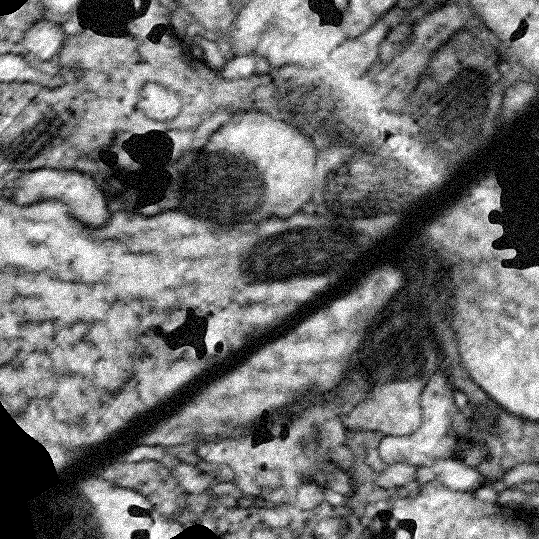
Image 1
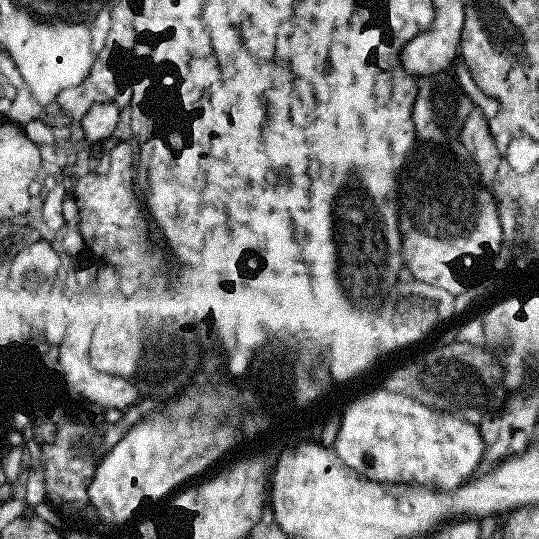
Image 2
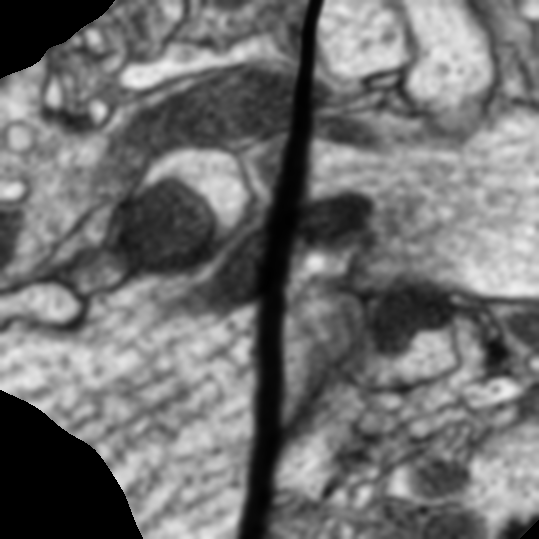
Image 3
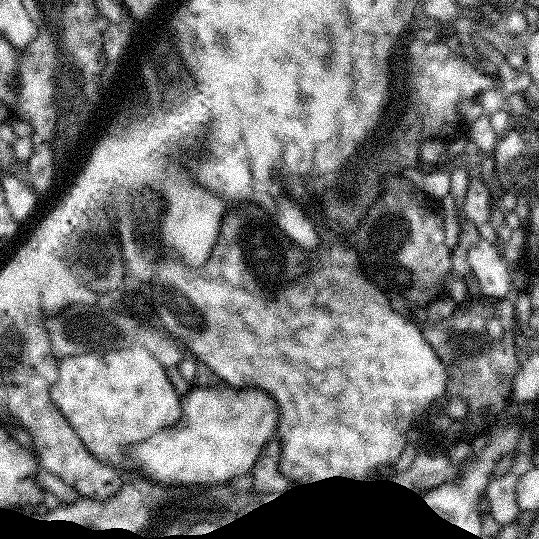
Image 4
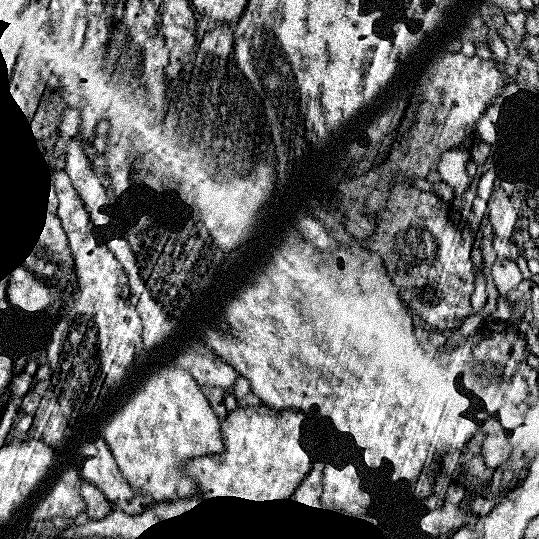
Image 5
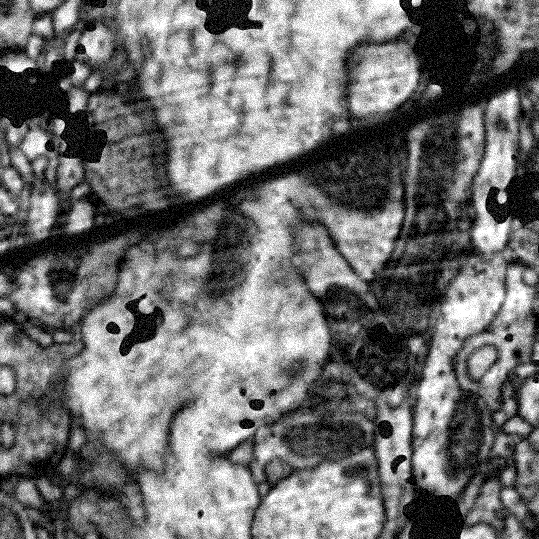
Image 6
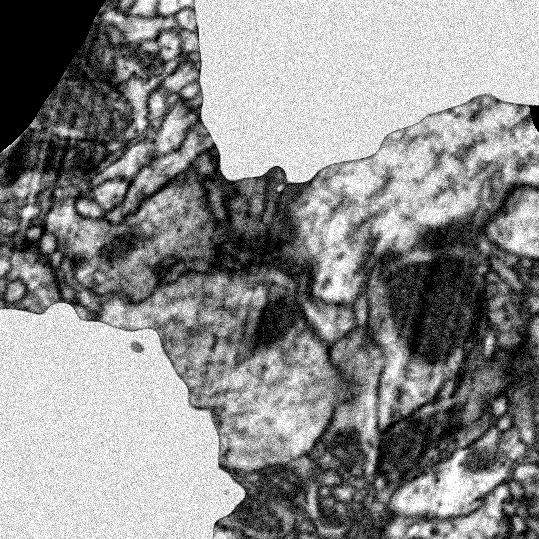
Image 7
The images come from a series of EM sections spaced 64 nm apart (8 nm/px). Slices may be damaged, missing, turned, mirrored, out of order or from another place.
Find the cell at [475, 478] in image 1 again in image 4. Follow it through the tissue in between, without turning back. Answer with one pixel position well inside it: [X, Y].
[492, 275]

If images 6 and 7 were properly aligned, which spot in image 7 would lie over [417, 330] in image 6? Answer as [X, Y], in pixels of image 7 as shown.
[389, 486]

